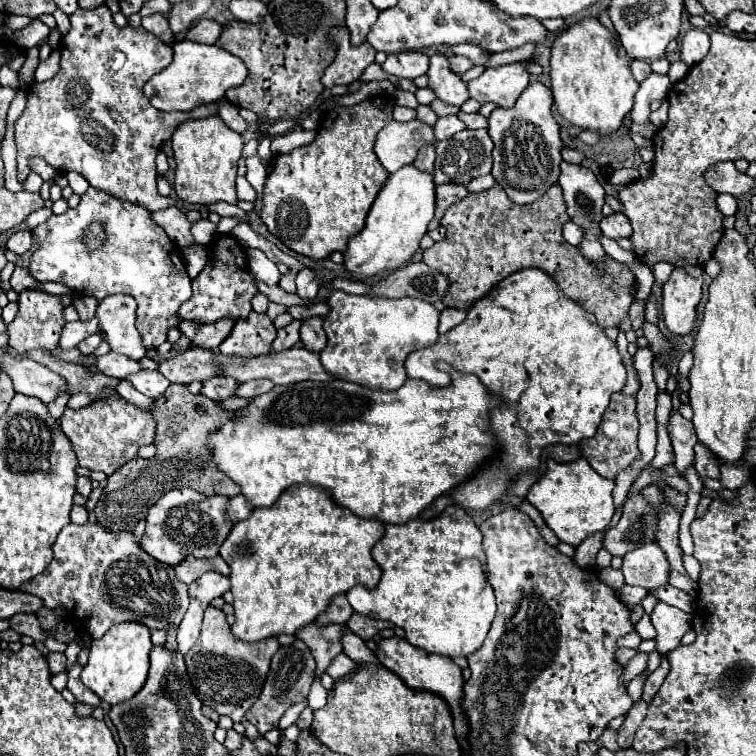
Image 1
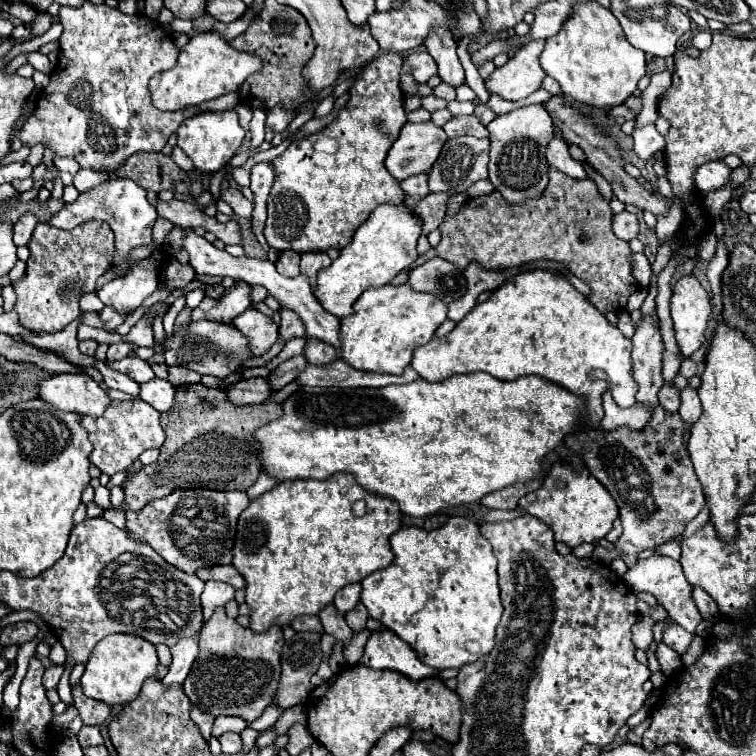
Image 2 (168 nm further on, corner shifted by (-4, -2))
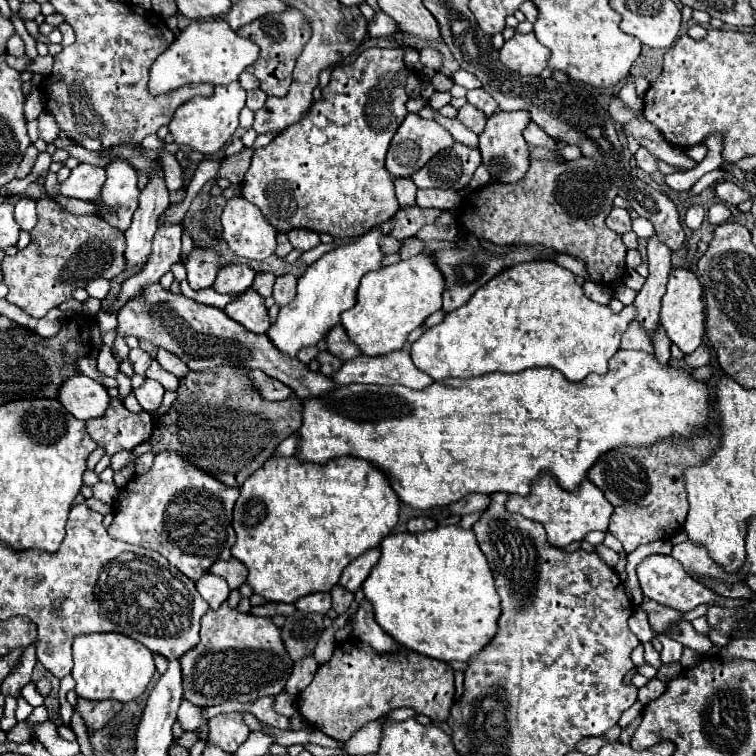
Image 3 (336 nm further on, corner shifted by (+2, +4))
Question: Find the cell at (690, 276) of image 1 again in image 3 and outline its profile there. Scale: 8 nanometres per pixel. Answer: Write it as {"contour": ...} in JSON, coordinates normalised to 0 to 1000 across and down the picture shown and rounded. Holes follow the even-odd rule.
{"contour":[[[890,356],[885,364],[882,385],[874,396],[874,430],[882,446],[906,467],[917,467],[933,443],[933,403],[930,403],[930,380],[917,358],[909,356]]]}

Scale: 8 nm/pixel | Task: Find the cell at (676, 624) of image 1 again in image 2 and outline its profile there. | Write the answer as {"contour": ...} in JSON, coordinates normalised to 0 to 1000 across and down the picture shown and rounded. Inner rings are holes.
{"contour":[[[888,827],[880,837],[877,837],[877,851],[882,856],[888,856],[893,864],[903,866],[909,858],[911,858],[911,851],[917,845],[917,837],[911,835],[903,835],[903,829],[898,827]]]}

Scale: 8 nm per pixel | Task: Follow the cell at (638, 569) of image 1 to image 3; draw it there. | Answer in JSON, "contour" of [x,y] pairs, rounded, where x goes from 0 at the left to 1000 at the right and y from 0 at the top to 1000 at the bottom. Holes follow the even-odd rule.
{"contour":[[[858,734],[858,737],[853,737],[843,750],[843,763],[845,763],[845,771],[848,771],[853,790],[858,790],[858,792],[864,792],[880,803],[896,806],[901,811],[909,811],[909,808],[919,806],[922,800],[940,798],[940,795],[959,803],[959,806],[975,806],[983,798],[991,798],[991,792],[967,792],[967,790],[956,790],[956,787],[948,787],[946,782],[935,779],[930,771],[911,763],[909,755],[903,753],[903,747],[888,734]]]}

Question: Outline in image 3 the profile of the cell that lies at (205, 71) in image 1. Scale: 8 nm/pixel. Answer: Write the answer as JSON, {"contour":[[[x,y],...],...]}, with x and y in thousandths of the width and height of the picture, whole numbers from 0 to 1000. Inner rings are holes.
{"contour":[[[295,25],[255,28],[237,44],[226,62],[216,73],[210,73],[200,86],[197,120],[202,126],[218,126],[253,110],[279,110],[279,112],[308,110],[329,86],[337,83],[340,75],[343,62],[335,54],[316,49],[303,36],[300,28]]]}

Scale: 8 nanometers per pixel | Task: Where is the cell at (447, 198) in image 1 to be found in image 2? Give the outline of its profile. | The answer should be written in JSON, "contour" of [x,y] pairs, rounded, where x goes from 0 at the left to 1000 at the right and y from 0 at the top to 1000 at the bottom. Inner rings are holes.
{"contour":[[[567,255],[552,271],[546,271],[546,282],[557,290],[557,308],[567,311],[575,306],[586,290],[589,290],[589,276],[591,276],[591,255]]]}

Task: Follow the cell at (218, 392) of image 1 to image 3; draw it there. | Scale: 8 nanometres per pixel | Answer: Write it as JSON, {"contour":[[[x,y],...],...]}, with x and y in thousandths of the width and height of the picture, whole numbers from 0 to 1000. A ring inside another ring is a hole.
{"contour":[[[332,491],[329,493],[329,501],[335,507],[335,512],[345,520],[345,525],[351,528],[380,528],[388,517],[385,512],[374,509],[372,504],[366,501],[358,501],[356,496],[351,496],[348,491]]]}

